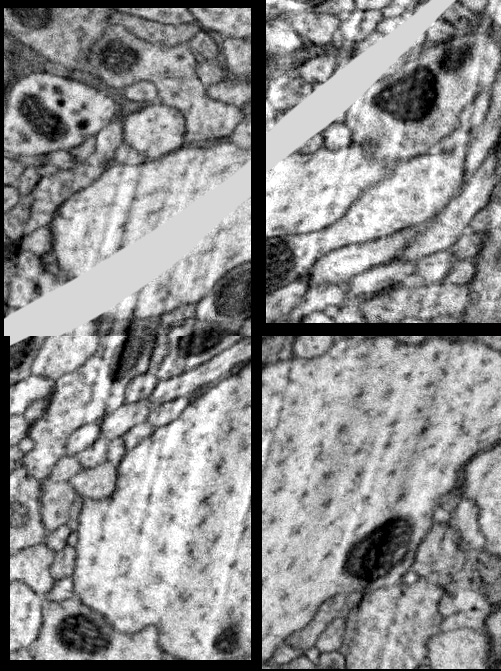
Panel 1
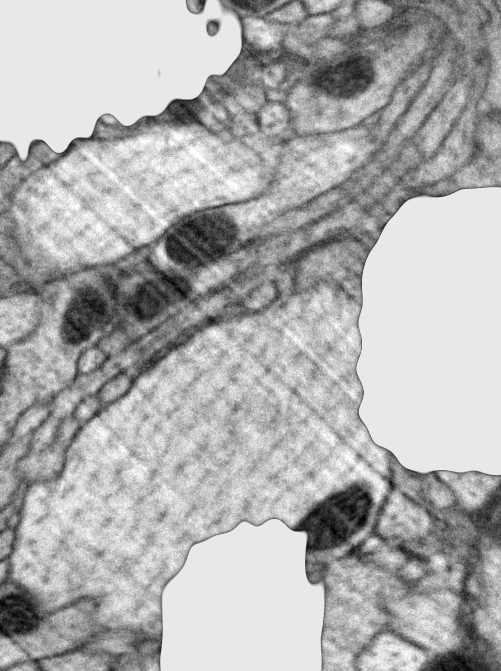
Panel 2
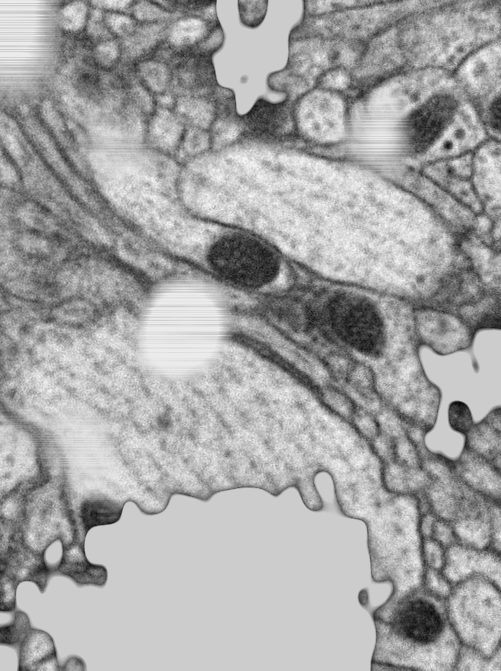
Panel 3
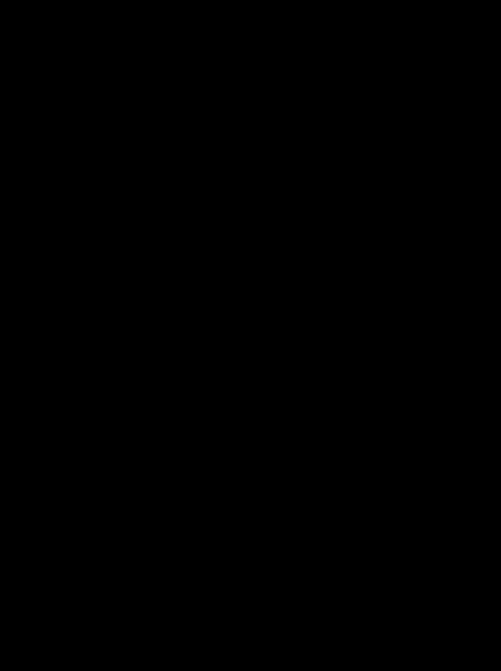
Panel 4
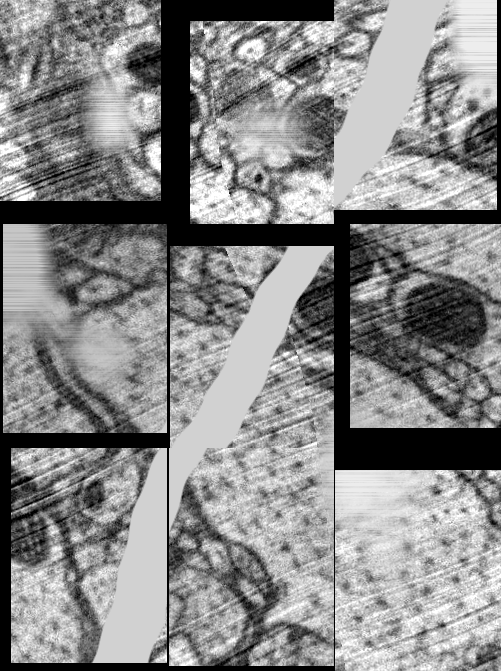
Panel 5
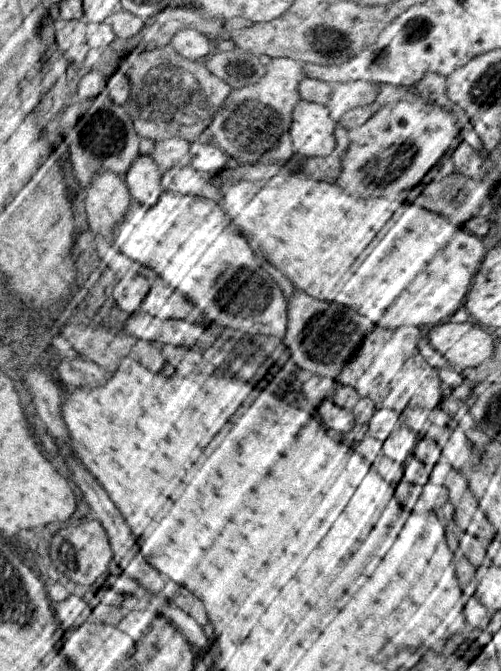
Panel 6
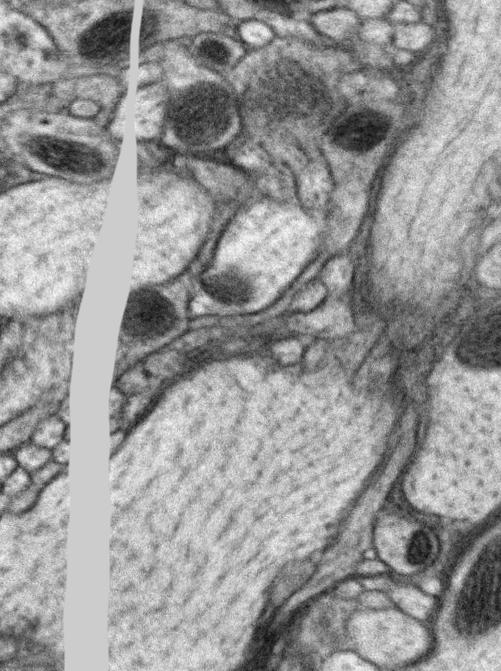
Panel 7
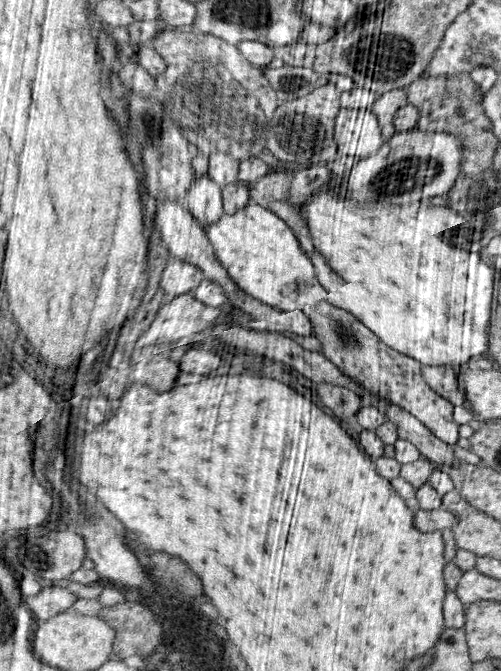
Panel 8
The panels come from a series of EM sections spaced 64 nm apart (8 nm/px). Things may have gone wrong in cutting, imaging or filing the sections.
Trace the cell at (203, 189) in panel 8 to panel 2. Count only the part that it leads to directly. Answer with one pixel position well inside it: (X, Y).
(272, 119)

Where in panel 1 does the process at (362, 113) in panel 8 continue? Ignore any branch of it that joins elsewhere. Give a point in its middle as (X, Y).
(157, 129)

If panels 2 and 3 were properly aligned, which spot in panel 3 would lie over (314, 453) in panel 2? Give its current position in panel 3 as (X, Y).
(141, 460)

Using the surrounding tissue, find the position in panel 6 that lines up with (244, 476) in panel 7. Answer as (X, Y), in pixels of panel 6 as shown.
(234, 500)

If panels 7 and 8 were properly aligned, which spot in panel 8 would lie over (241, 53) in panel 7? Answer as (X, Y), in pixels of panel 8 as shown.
(269, 78)

